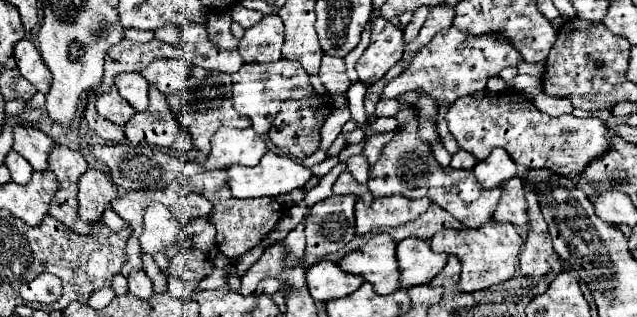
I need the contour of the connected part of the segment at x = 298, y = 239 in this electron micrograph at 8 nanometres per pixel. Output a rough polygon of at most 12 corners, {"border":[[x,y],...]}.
{"border":[[303,223],[283,241],[287,247],[287,267],[305,253]]}

